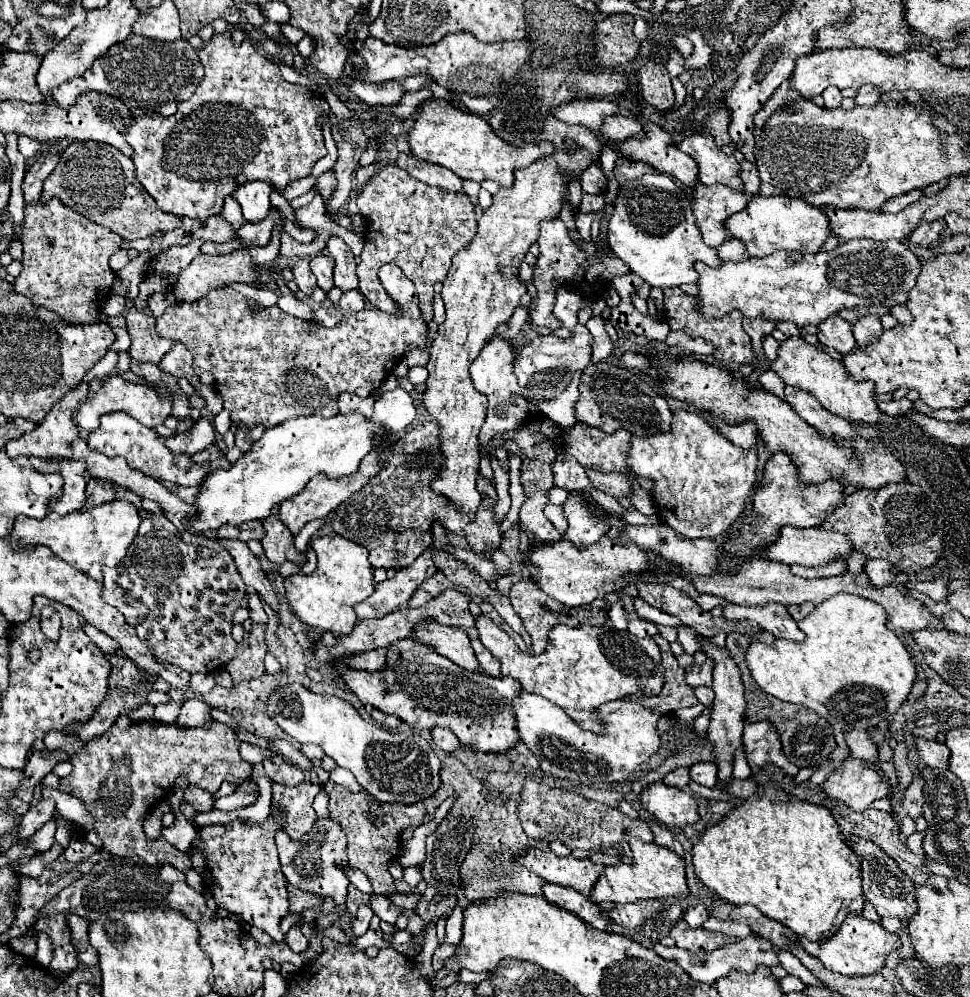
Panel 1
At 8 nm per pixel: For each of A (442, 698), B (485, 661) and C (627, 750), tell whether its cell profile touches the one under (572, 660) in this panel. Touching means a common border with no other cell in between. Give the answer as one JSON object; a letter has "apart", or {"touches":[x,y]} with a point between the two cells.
{"A":{"touches":[514,679]},"B":{"touches":[491,654]},"C":{"touches":[569,715]}}

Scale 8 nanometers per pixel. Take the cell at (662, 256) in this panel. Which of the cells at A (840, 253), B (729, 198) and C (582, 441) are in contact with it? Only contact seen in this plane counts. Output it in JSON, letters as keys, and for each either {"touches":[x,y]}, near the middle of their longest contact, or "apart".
{"A":{"touches":[706,265]},"B":{"touches":[699,229]},"C":"apart"}

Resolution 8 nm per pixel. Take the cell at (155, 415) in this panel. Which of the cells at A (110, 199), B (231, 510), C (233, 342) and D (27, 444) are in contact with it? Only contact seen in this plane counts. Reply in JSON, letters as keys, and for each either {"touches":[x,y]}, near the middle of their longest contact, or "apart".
{"A":"apart","B":"apart","C":"apart","D":{"touches":[75,415]}}

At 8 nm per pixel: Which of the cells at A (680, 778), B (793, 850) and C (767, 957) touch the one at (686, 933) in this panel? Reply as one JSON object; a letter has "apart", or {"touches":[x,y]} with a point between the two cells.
{"A":"apart","B":"apart","C":{"touches":[702,950]}}

